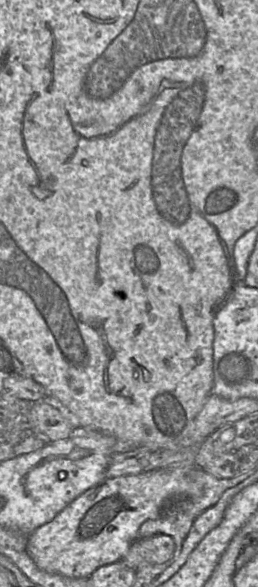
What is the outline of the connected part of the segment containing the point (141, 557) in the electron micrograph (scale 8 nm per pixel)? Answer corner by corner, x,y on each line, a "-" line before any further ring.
155,535
148,538
138,537
129,547
121,561
137,571
142,564
162,564
174,552
174,540
169,535

